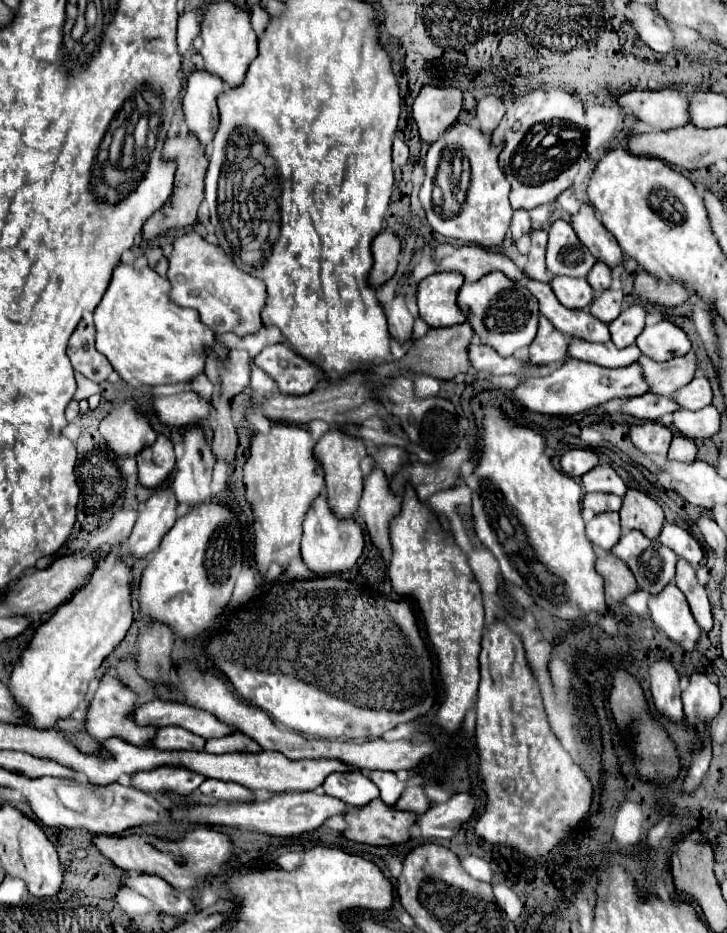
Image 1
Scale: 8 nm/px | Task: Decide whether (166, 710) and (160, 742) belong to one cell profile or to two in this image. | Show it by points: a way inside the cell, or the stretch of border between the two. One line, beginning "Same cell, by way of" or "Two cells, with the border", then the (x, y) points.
Two cells, with the border (158, 728), (176, 725), (177, 727), (187, 729), (187, 731), (192, 731), (195, 735), (199, 735), (199, 737), (203, 737), (206, 740)

